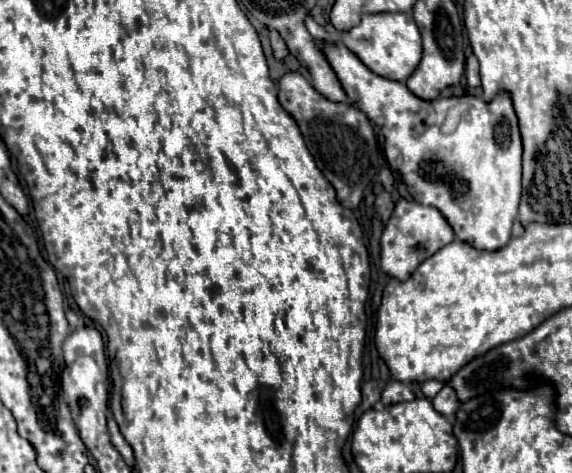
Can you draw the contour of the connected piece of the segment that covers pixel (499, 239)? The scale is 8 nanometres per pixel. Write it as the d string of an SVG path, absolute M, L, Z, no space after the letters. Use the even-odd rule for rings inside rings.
M317 41L317 45L325 55L327 63L331 65L331 69L335 71L335 75L339 77L349 101L381 127L381 133L385 137L385 155L389 159L389 155L397 153L399 173L413 199L421 205L431 205L439 209L449 221L449 225L453 227L455 235L461 241L469 243L471 247L483 251L503 249L511 239L511 225L517 217L517 207L521 199L521 151L523 151L517 115L513 111L513 103L509 95L499 93L489 103L473 95L451 97L451 99L441 97L425 107L425 101L409 93L409 89L403 83L385 79L373 73L369 67L365 67L361 59L353 51L349 51L341 41ZM451 109L455 109L459 117L453 119L449 127L447 113Z

